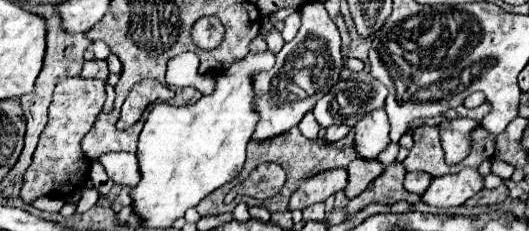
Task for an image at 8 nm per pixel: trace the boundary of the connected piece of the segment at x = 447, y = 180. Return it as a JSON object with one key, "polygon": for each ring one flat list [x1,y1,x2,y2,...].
{"polygon":[[462,169,454,175,442,175,432,179,430,187,422,195,422,201,432,207,458,207,464,205,470,197,484,189,484,179,476,169]]}

